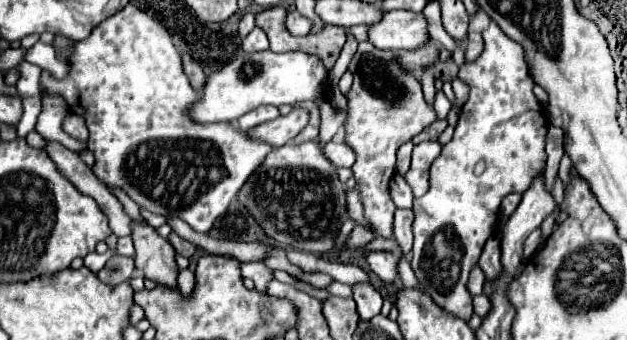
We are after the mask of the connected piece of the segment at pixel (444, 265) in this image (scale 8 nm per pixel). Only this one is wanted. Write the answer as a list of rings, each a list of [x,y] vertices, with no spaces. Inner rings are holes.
[[[490,21],[490,25],[482,31],[482,37],[484,37],[484,45],[486,45],[484,51],[482,51],[482,55],[480,55],[474,63],[464,63],[464,65],[460,67],[460,71],[458,71],[458,77],[460,77],[460,79],[468,85],[468,89],[470,89],[470,97],[468,97],[468,101],[464,103],[464,107],[462,107],[462,111],[460,111],[460,119],[458,119],[458,125],[456,125],[456,129],[454,129],[454,137],[442,147],[438,159],[434,159],[434,163],[432,163],[432,167],[430,167],[430,179],[428,179],[428,181],[430,181],[430,189],[428,189],[428,193],[426,193],[424,197],[420,197],[420,199],[414,199],[414,207],[412,207],[412,211],[414,211],[414,223],[412,223],[412,229],[414,229],[412,269],[414,269],[414,273],[416,273],[416,277],[418,277],[420,285],[422,285],[422,289],[434,299],[434,303],[438,303],[444,311],[448,311],[448,313],[452,313],[454,317],[460,317],[460,319],[464,319],[464,321],[470,321],[470,317],[474,315],[474,311],[472,311],[472,295],[470,295],[468,289],[466,289],[468,273],[470,273],[472,267],[478,263],[478,257],[480,257],[480,253],[482,253],[484,243],[490,239],[490,235],[496,233],[502,199],[504,199],[508,193],[524,193],[524,191],[530,187],[532,179],[534,179],[534,177],[542,171],[542,167],[546,165],[544,141],[546,141],[548,121],[546,121],[546,113],[544,113],[542,105],[538,105],[538,99],[536,99],[536,95],[534,95],[534,91],[532,91],[532,89],[534,89],[534,79],[532,79],[530,69],[528,69],[528,63],[526,63],[526,59],[524,59],[524,49],[522,49],[522,45],[518,45],[516,41],[512,41],[508,35],[504,35],[502,29],[500,29],[494,21]]]

